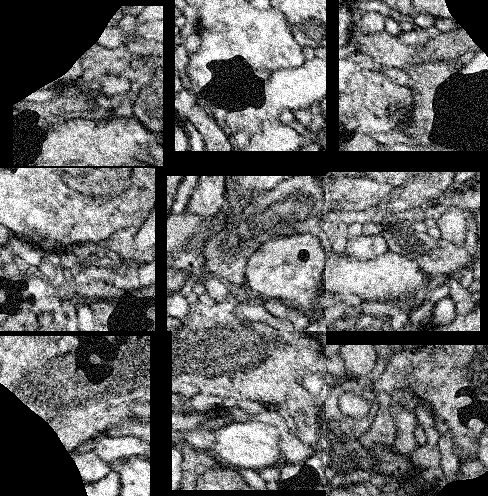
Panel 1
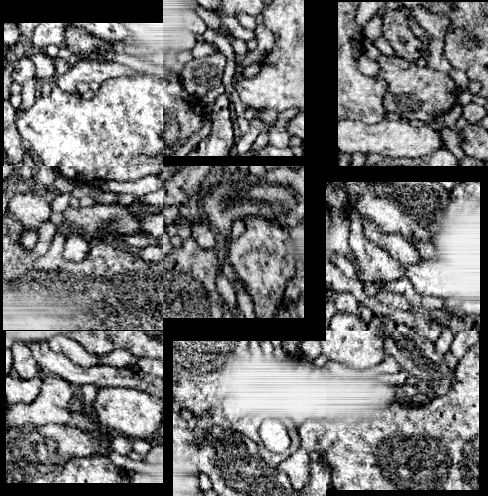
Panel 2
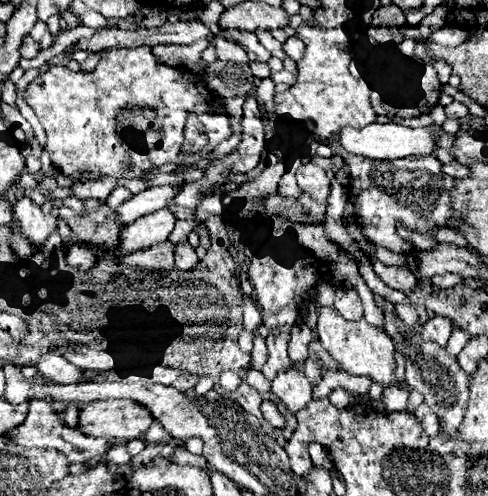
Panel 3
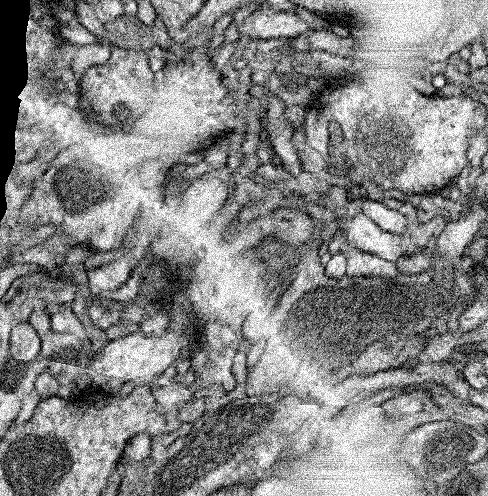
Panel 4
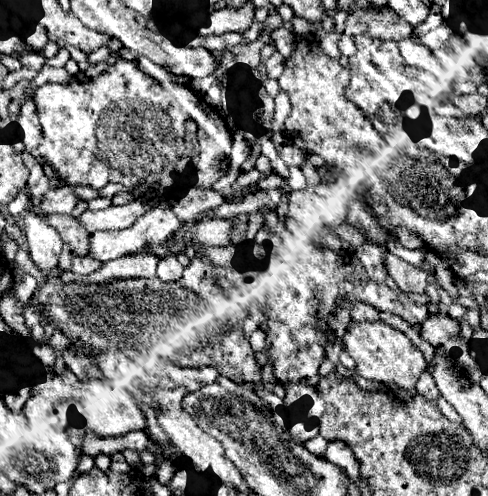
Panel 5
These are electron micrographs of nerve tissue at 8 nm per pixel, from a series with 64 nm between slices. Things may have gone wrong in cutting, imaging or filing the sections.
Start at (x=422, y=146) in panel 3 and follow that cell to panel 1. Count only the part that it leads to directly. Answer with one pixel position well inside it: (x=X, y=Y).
(x=291, y=91)

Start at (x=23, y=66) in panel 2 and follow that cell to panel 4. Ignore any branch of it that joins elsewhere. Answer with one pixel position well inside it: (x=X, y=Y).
(x=482, y=76)

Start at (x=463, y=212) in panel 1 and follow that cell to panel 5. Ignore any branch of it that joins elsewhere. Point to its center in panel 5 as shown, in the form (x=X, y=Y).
(x=435, y=330)

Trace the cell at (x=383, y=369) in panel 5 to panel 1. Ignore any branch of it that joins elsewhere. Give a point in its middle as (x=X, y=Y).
(x=383, y=276)

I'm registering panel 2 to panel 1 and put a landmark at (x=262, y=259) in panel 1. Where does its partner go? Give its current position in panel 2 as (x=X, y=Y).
(x=244, y=232)

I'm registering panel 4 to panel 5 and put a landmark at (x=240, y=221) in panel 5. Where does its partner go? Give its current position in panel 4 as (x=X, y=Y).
(x=282, y=217)

